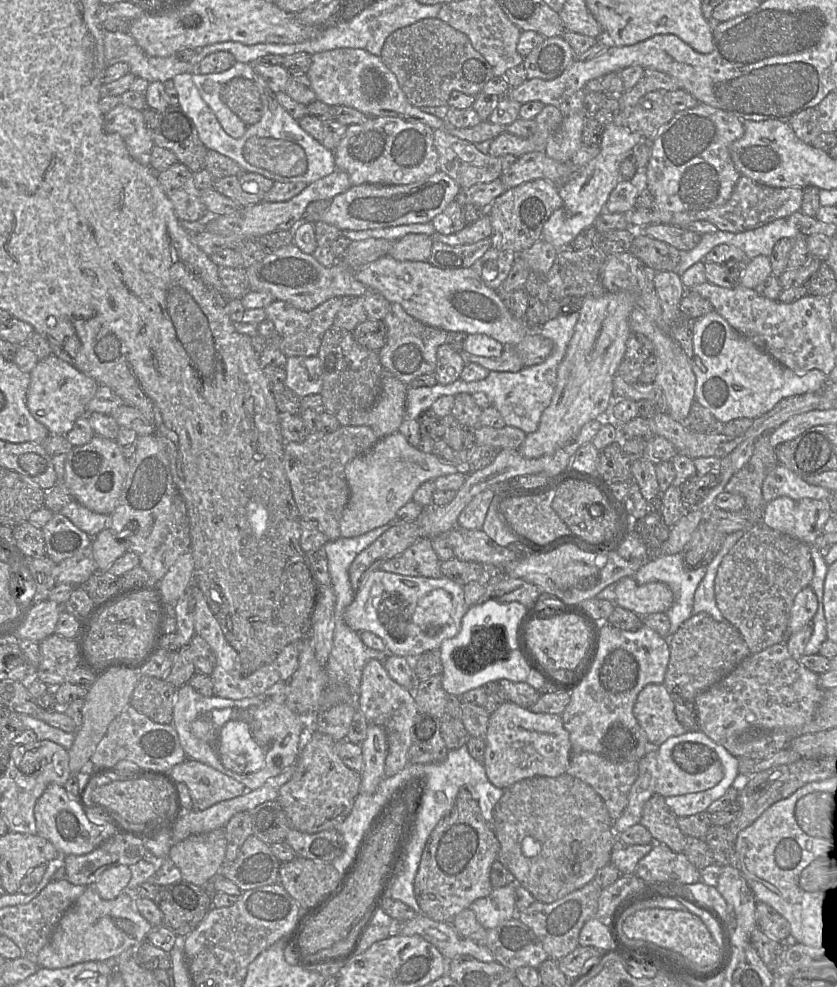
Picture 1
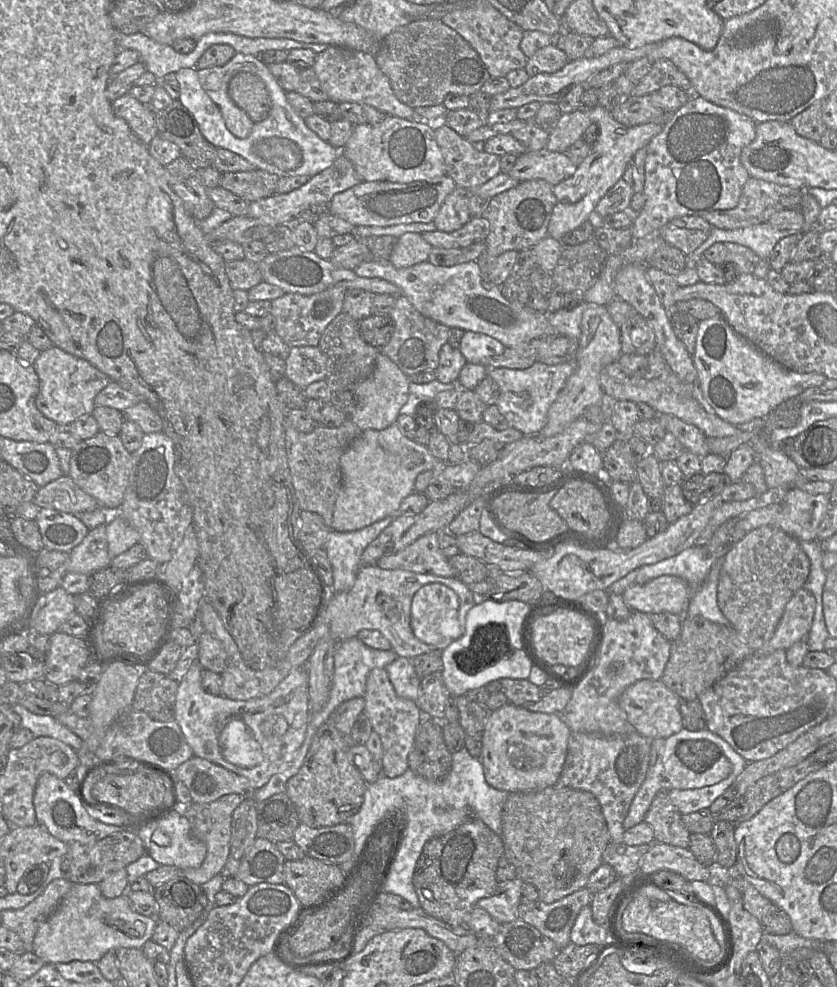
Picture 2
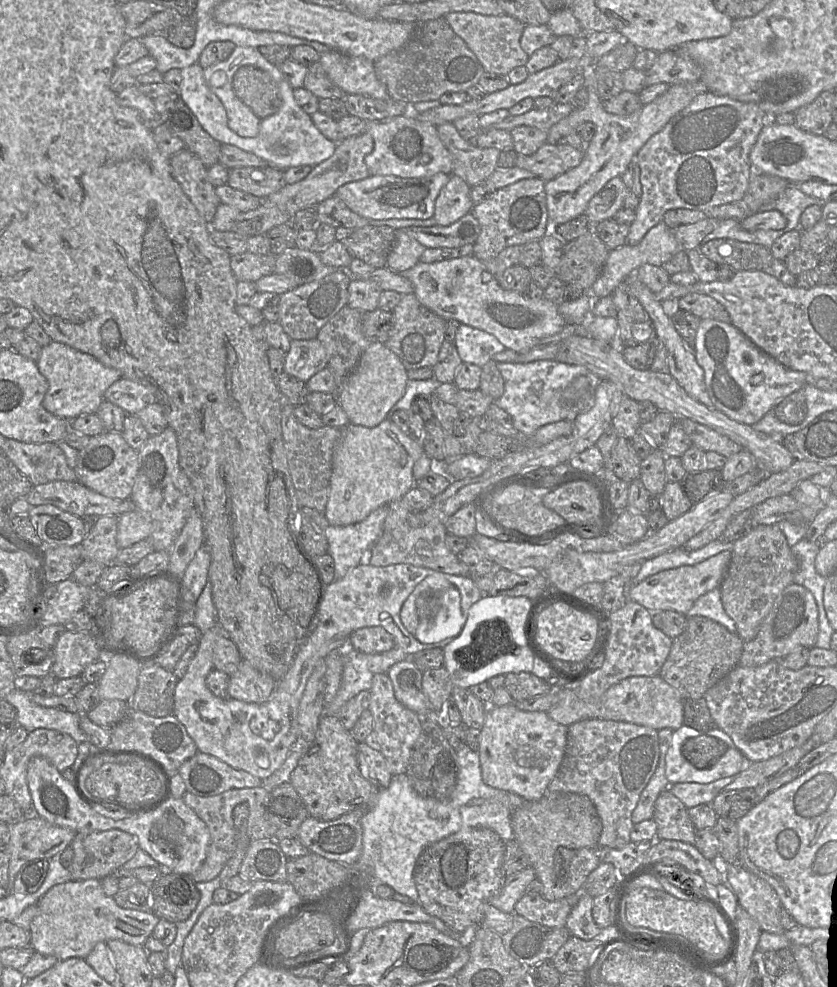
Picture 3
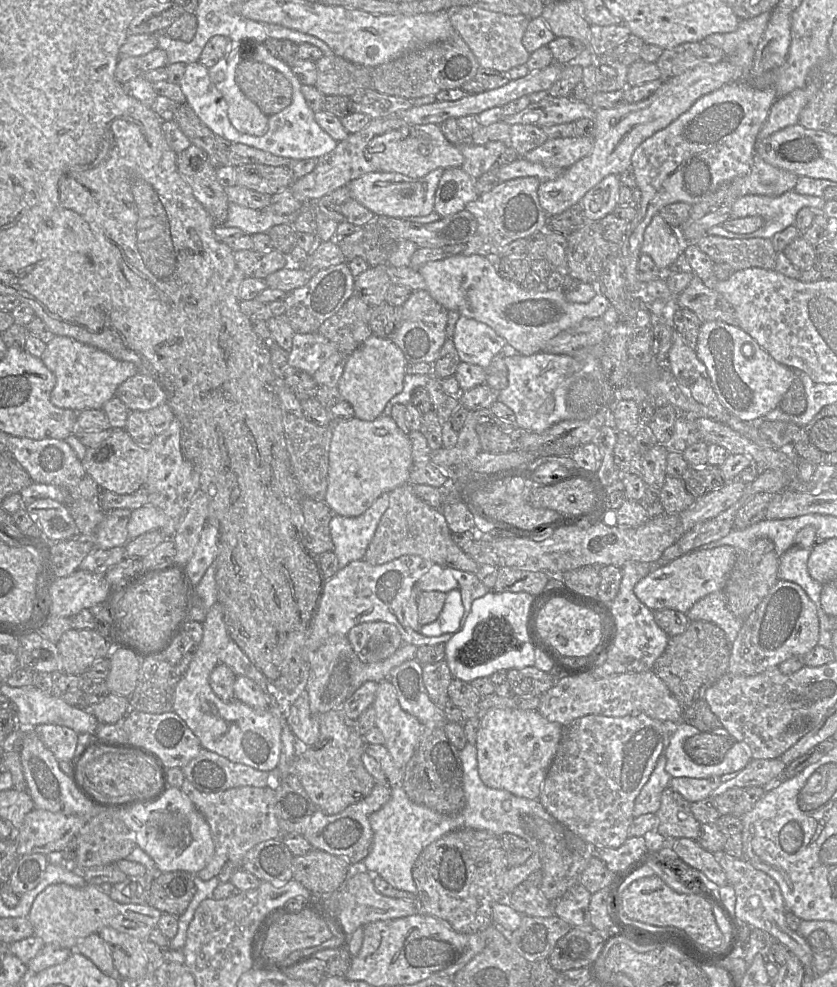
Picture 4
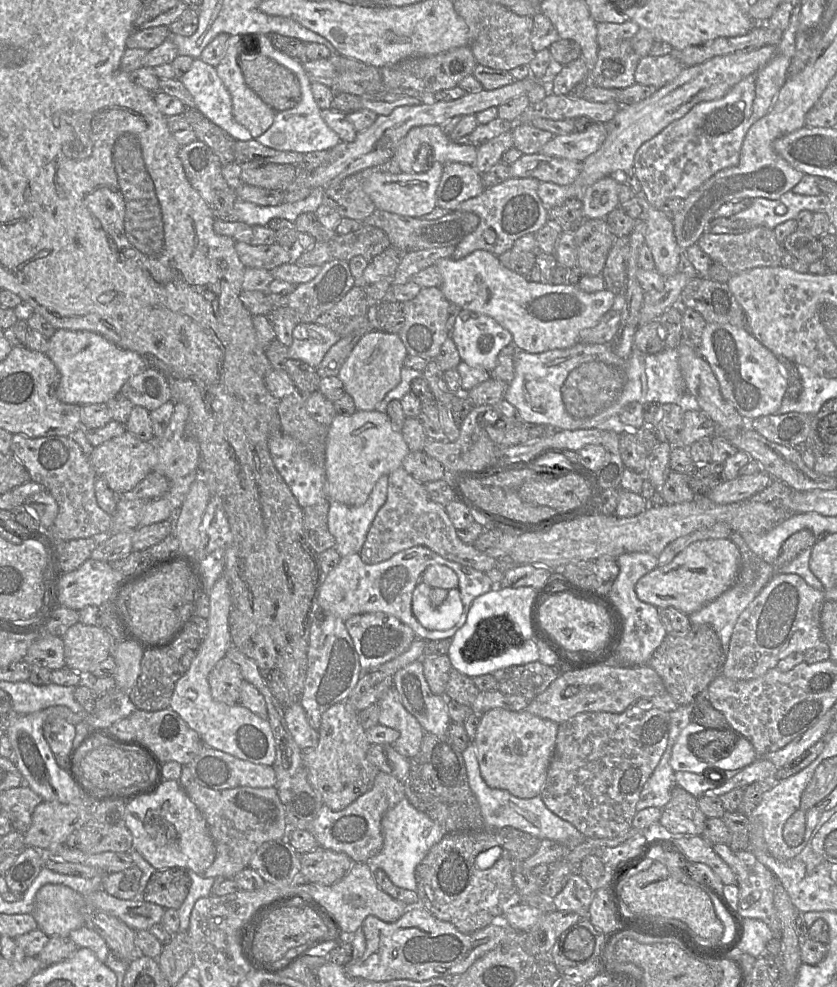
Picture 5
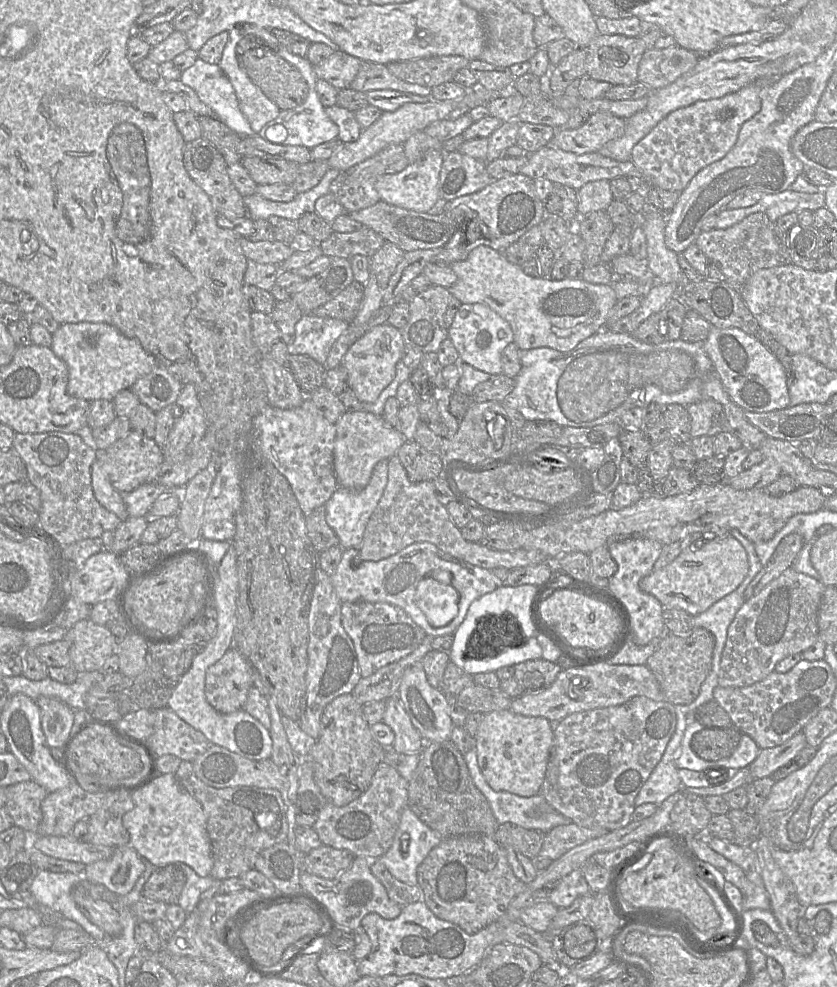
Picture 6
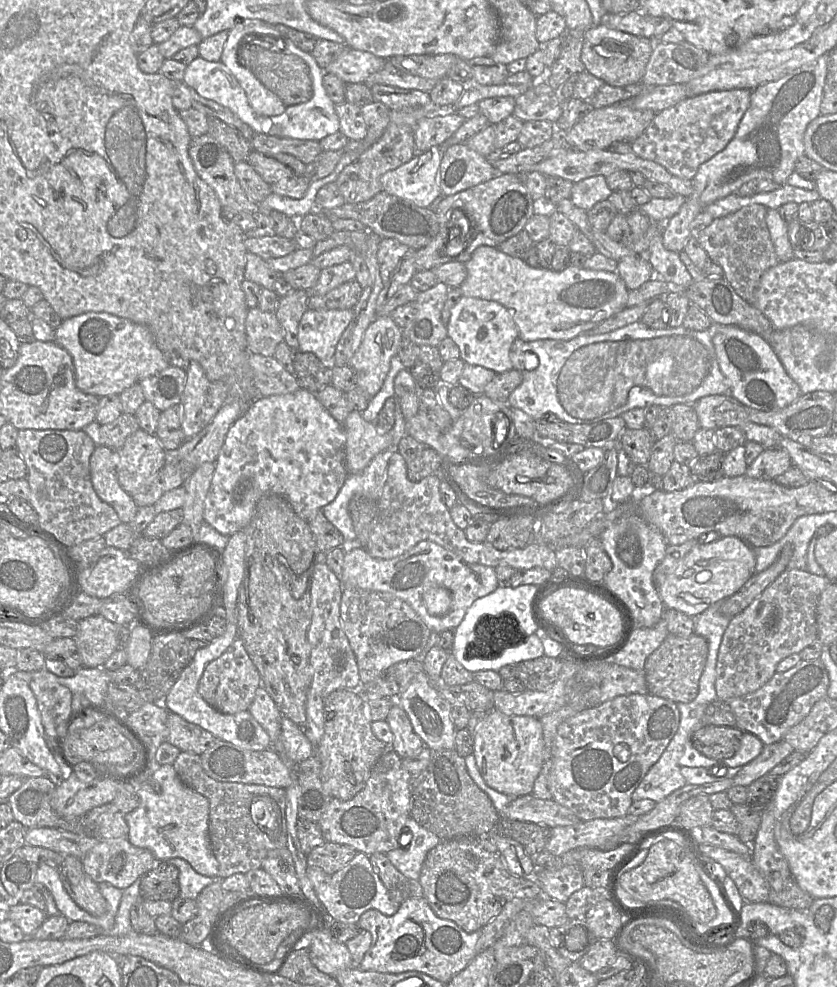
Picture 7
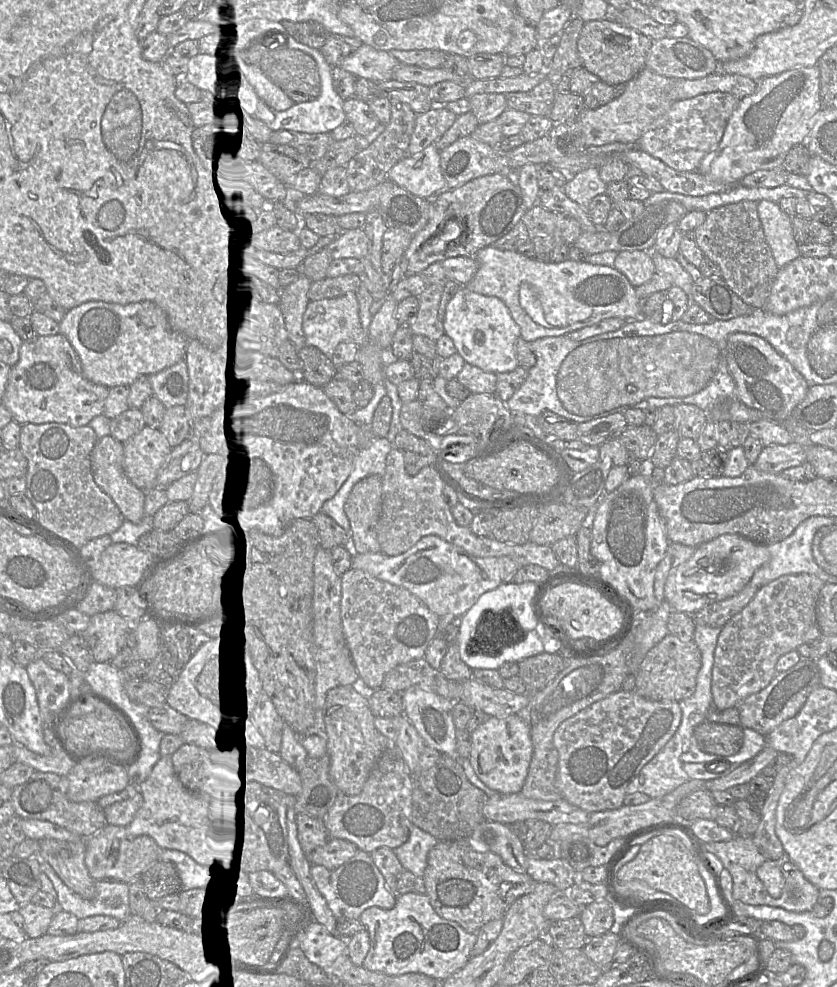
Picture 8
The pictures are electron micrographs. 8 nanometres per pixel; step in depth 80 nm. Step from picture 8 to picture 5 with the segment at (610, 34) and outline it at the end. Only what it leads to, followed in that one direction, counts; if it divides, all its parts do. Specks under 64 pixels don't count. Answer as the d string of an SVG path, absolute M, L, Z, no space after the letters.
M630 40L599 48L592 71L592 85L623 89L635 84L634 73L640 58L633 51Z

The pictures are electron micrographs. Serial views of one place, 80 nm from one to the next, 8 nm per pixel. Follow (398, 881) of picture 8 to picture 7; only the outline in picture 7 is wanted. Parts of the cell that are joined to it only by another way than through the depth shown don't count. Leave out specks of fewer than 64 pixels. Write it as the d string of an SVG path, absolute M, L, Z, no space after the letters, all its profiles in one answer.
M375 853L369 856L372 868L379 876L390 898L396 903L407 899L423 897L423 889L419 880L404 876L389 861L386 853Z

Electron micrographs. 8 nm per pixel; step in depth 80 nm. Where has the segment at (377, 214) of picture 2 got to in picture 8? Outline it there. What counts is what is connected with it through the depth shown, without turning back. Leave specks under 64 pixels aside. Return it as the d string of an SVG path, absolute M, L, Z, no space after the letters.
M433 144L417 154L404 157L388 171L387 180L420 198L433 198L446 188L440 169L440 150Z

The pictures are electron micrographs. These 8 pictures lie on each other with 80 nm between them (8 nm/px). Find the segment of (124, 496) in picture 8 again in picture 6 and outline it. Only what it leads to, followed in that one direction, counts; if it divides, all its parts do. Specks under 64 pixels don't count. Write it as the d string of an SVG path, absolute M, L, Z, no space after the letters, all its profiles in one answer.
M99 457L91 466L93 494L97 501L107 510L113 512L122 522L129 518L123 494L117 491L104 473Z

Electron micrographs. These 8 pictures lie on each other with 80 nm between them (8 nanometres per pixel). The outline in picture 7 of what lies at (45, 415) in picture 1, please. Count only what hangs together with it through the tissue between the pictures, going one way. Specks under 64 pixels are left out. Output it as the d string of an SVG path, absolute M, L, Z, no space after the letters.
M87 312L63 320L56 328L55 342L72 357L77 388L99 398L119 395L171 365L146 326L106 312Z

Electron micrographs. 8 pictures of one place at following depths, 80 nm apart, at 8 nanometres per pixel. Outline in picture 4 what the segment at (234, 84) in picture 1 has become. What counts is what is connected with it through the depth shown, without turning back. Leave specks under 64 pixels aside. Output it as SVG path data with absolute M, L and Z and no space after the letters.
M244 58L236 68L235 80L243 94L267 116L292 102L292 86L278 70L263 62Z

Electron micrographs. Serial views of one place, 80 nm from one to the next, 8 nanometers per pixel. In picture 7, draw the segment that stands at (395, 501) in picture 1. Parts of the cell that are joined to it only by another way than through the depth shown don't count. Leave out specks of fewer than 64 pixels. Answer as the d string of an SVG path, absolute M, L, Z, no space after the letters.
M352 411L343 423L346 433L348 473L361 472L379 453L393 447L390 433L379 432L359 411Z

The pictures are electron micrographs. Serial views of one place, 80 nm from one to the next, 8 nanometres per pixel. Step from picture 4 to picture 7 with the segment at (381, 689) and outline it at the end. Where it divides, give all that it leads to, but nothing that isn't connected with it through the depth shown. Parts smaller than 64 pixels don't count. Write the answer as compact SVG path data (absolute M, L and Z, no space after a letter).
M397 701L391 707L386 721L393 733L393 742L389 749L395 751L402 759L413 757L426 747Z

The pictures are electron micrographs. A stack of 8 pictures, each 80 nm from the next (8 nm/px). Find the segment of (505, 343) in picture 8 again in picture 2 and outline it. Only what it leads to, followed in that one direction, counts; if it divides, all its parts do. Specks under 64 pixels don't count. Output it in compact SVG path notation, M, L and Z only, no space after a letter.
M465 331L459 350L468 363L481 363L485 358L501 355L505 346L486 334Z

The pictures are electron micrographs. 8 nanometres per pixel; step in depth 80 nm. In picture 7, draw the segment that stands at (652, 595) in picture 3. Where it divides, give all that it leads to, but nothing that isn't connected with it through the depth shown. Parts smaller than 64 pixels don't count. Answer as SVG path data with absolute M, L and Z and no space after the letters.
M736 536L711 539L695 545L663 583L657 585L665 608L697 617L712 604L736 593L756 573L755 551L748 543Z

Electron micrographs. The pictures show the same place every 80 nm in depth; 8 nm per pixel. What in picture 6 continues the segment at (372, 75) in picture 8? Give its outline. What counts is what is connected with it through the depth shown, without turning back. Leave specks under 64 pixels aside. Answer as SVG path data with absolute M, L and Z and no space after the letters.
M341 50L313 65L318 79L323 79L340 90L350 86L356 77L363 60Z

